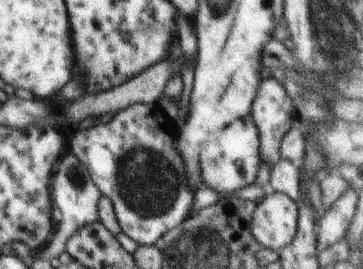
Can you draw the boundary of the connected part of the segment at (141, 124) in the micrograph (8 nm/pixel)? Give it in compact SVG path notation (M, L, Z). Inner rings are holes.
M146 103L133 104L132 108L114 115L108 123L79 131L72 140L70 148L74 156L87 166L96 188L113 202L122 233L140 246L154 245L166 232L178 228L192 216L196 190L188 186L188 180L182 179L184 162L176 150L178 135L179 132L168 126L166 112L160 112L156 104Z

